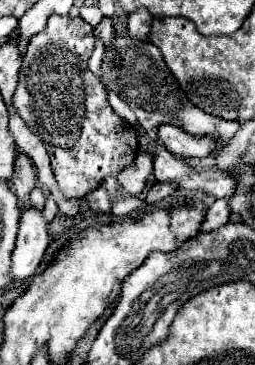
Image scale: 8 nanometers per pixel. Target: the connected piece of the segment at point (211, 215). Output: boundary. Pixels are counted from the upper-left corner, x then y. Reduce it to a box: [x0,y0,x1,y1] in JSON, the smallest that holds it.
[200,199,230,233]

